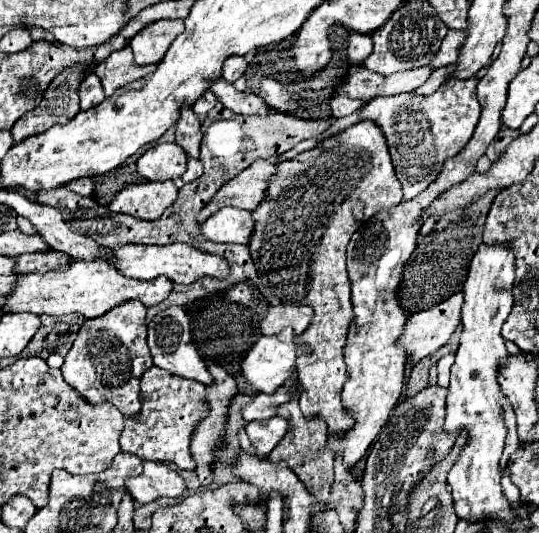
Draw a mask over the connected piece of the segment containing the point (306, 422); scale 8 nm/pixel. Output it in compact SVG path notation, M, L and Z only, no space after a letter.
M290 375L290 379L286 379L284 387L290 391L292 399L278 405L276 407L276 415L284 417L288 421L288 431L282 437L282 441L272 449L272 453L268 455L268 459L274 459L274 463L286 461L288 467L300 477L300 481L306 485L306 489L314 495L314 499L318 499L318 503L328 503L330 497L330 483L334 479L334 455L330 455L330 451L318 451L318 447L322 447L322 443L326 443L326 423L320 417L304 417L300 407L298 407L298 385L296 385L296 375Z

